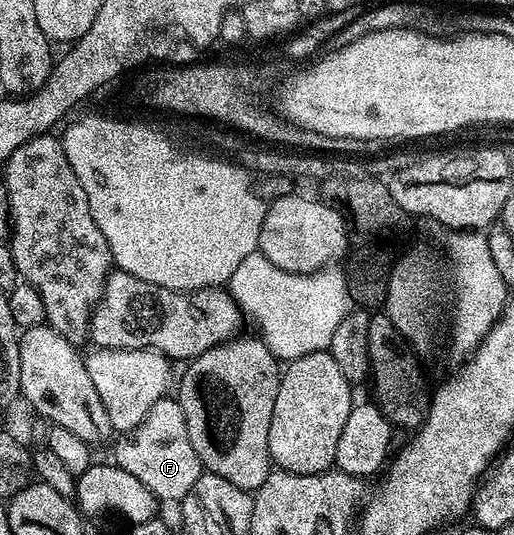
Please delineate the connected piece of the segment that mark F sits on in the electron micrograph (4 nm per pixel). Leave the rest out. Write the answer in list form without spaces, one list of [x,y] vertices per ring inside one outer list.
[[[171,396],[160,399],[136,430],[120,435],[114,446],[114,465],[141,481],[143,486],[163,502],[167,500],[176,503],[184,500],[203,474],[201,459],[191,445],[181,404]]]

